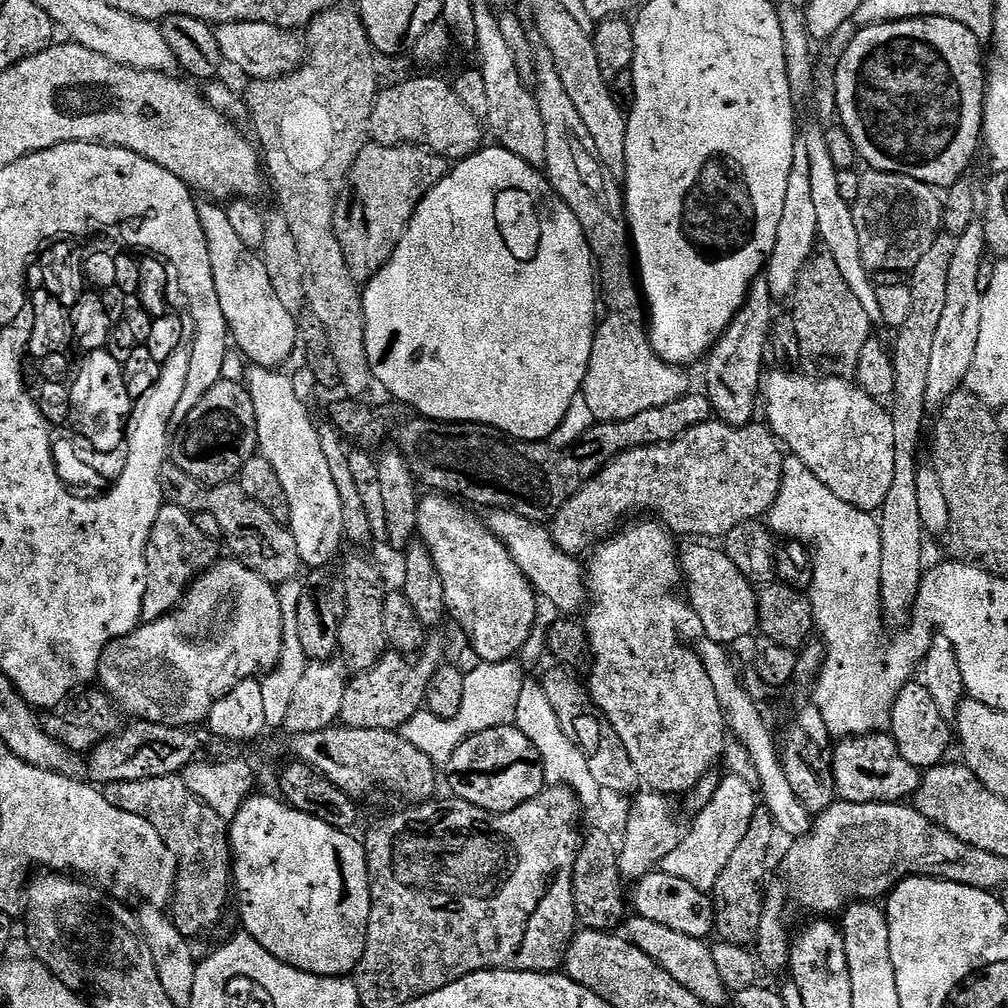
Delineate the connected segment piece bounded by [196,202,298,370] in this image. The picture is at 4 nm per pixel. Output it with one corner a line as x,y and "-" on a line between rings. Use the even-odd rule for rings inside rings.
220,202
197,203
198,218
202,222
202,234
206,234
206,246
210,250
210,266
214,270
214,286
218,290
218,302
222,302
222,314
226,314
226,322
231,339
252,359
253,365
261,368
279,369
292,356
292,351
298,348
298,320
297,317
283,306
274,285
270,282
270,275
266,272
261,257
255,251
247,248
238,238
237,233
227,217
227,207

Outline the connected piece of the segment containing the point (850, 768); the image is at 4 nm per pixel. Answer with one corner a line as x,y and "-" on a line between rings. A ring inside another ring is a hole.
873,734
870,736
854,736
839,741
836,753
831,753
832,777
836,783
837,797
846,804
898,804
915,797
921,769
910,766
906,758
898,750
898,746
888,734

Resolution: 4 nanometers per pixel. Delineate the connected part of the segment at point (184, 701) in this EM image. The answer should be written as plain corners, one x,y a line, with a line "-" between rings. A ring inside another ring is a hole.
221,559
211,570
203,576
192,581
188,585
183,600
177,604
172,612
167,612
162,618
151,622
141,623
129,636
123,636
120,640
109,644
101,656
98,684
105,688
125,713
126,711
136,720
148,720
152,724
165,724
171,728
191,728
205,723
210,714
210,710
215,706
216,701
223,698
231,688
238,686
238,682
263,677
279,662
283,650
283,614
279,606
277,589
271,584
267,584
261,576
255,576
249,568
244,567
239,559

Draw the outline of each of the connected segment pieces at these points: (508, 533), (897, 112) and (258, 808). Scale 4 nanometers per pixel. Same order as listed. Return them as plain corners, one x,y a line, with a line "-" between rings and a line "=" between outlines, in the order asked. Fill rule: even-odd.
499,510
489,511
486,523
488,529
506,546
522,575
532,583
543,599
545,596
560,611
558,613
576,614
574,612
580,607
583,609
589,603
590,593
586,587
585,569
576,565
579,564
577,557
568,556
562,550
558,550
551,531
543,523
=
923,16
917,20
908,20
908,36
905,40
894,43
877,50
874,58
867,63
866,70
862,71
860,81
864,84
864,112
868,112
868,124
872,124
872,132
876,132
876,140
888,148
888,160
880,160
876,156
876,169
878,172
897,172
903,176
914,178
923,184
929,184
937,190
948,190
958,183
961,177
968,172
972,159
976,156
976,147
981,147
982,133
984,131
984,93
986,91
986,75
984,76
984,60
980,57
982,41
975,36
962,22
954,22
945,16
=
253,794
248,801
238,810
238,814
230,821
230,843
232,845
232,879
234,885
234,904
240,907
240,920
243,931
255,938
263,948
274,958
278,958
284,964
294,966
303,972
318,974
319,976
348,976
355,973
356,966
359,964
366,938
368,937
368,923
370,922
370,906
372,905
372,895
370,894
370,882
368,881
368,863
364,853
363,843
359,839
352,837
351,831
343,832
334,826
326,826
318,818
310,814
302,814
293,805
283,799
275,800
272,796
259,796
-
272,835
281,836
280,856
276,852
264,852
268,848
268,839

